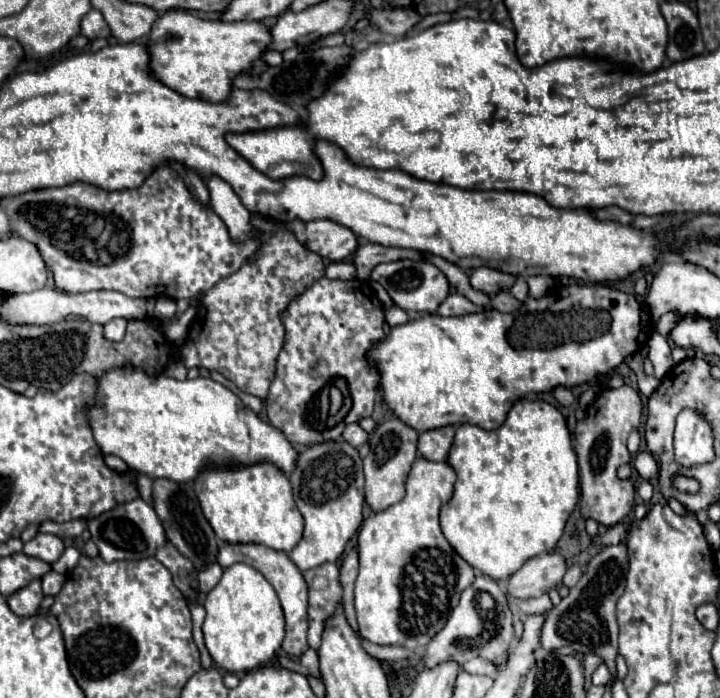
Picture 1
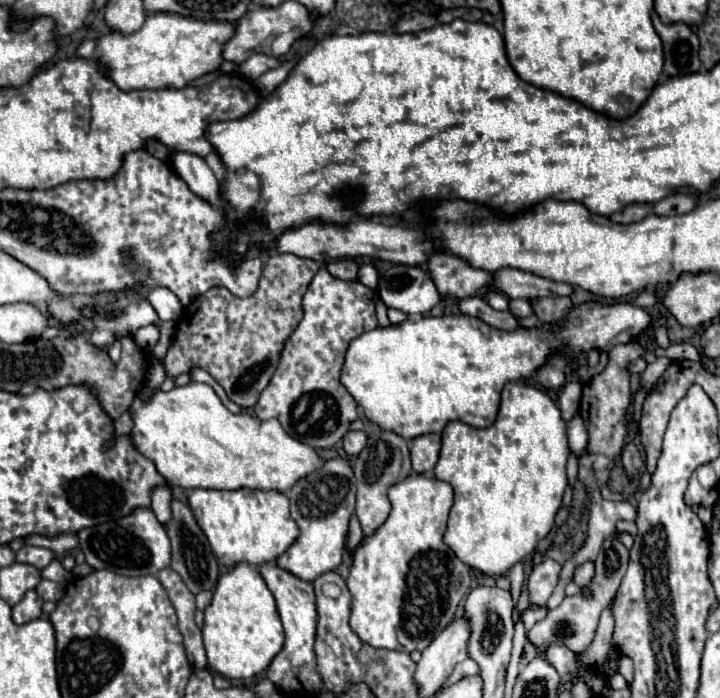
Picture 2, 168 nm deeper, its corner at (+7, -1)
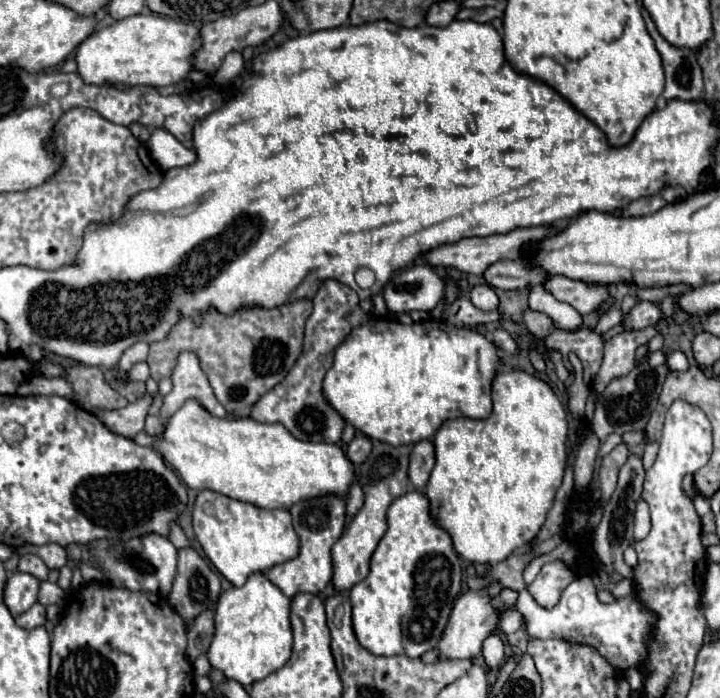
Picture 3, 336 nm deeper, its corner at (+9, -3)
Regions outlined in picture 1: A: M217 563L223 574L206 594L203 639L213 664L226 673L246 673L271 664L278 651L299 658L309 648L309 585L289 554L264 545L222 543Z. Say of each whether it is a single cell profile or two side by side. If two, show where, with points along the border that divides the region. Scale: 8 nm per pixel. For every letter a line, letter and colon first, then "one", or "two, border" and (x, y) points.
A: two, border (223, 570), (234, 562), (245, 562), (253, 566), (273, 588), (284, 615), (281, 649)

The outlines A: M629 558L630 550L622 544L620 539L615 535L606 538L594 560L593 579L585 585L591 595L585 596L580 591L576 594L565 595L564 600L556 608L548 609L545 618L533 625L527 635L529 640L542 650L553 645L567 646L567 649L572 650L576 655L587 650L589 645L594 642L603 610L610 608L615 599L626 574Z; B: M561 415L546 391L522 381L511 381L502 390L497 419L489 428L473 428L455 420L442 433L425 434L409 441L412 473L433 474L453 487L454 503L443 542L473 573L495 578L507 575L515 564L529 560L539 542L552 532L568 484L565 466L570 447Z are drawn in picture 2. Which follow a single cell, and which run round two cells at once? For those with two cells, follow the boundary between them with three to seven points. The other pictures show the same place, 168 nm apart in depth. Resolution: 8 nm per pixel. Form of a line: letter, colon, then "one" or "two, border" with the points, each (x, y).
A: one
B: two, border (442, 433), (438, 453), (433, 473)

